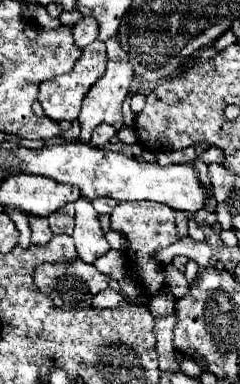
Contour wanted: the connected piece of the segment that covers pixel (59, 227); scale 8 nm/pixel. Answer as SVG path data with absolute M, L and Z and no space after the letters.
M67 204L61 210L53 212L53 216L47 218L53 234L73 234L73 214L75 214L73 204Z

